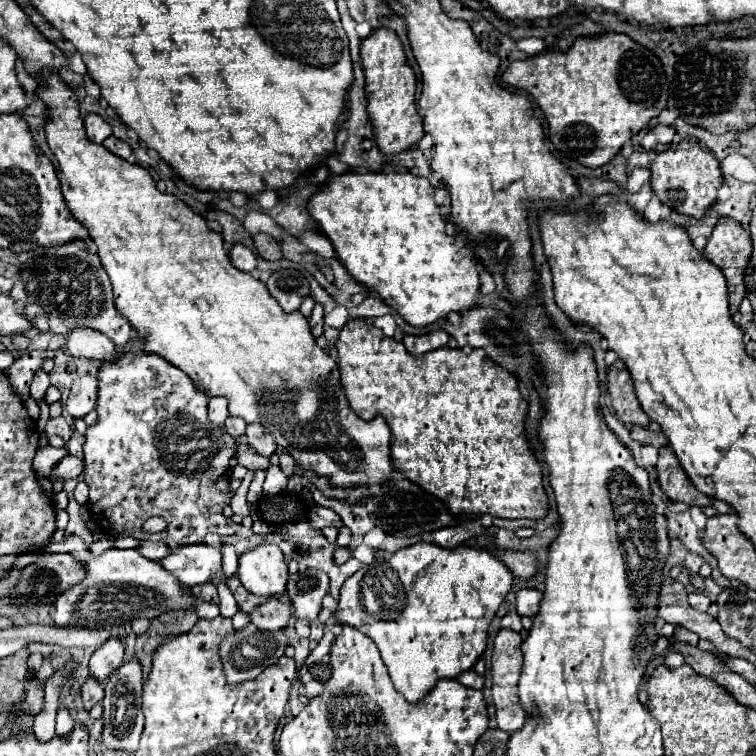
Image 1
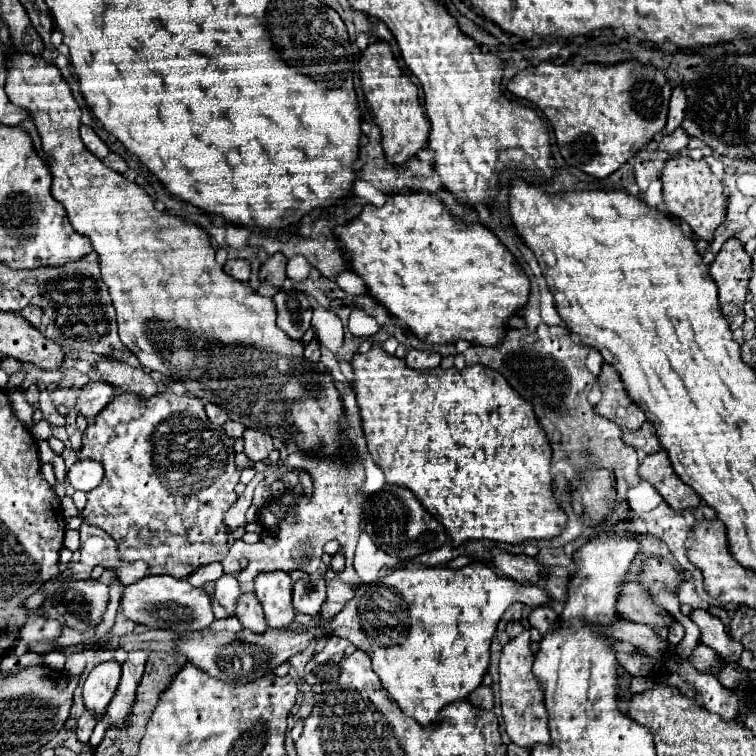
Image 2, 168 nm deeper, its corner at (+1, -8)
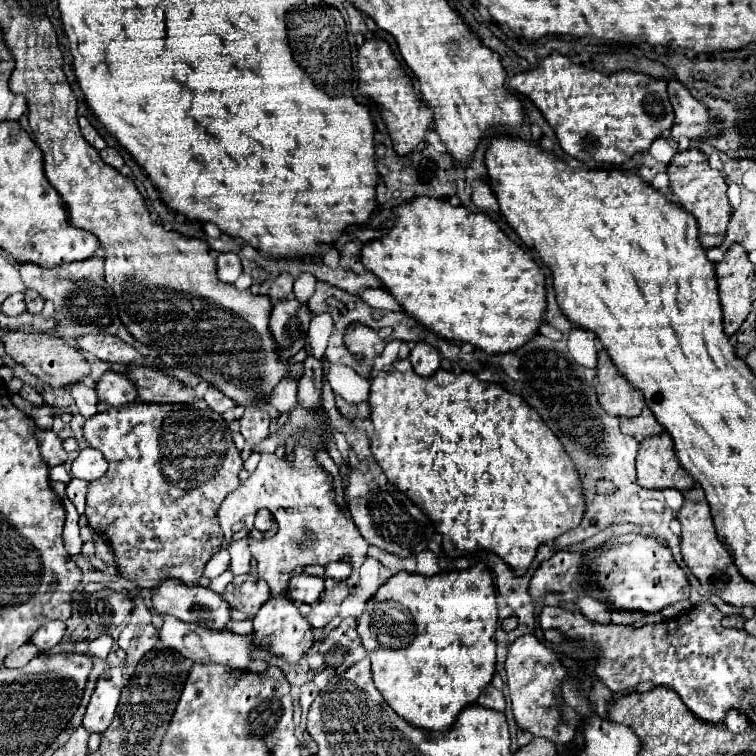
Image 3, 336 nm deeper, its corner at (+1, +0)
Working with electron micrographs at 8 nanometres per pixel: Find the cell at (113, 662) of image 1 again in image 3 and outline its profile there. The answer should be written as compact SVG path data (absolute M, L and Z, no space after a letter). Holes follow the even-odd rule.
M108 668L106 674L96 684L96 690L92 694L92 700L88 704L88 710L86 710L86 716L82 722L82 726L88 732L102 734L108 728L108 724L112 722L112 716L116 712L122 688L124 688L122 670Z

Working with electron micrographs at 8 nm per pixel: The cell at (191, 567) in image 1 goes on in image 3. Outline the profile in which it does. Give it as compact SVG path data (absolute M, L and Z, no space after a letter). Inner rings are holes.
M220 550L220 552L214 554L214 556L210 558L210 562L206 564L204 576L206 576L206 578L216 578L216 576L220 576L224 570L228 570L228 566L230 566L230 554L228 554L228 550Z

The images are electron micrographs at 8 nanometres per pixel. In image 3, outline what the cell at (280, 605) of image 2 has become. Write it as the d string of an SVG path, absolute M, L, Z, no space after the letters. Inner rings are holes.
M284 594L270 598L254 618L254 640L256 648L266 650L278 658L284 658L288 664L298 664L300 658L312 648L314 634L308 620L298 612L298 604L290 602Z

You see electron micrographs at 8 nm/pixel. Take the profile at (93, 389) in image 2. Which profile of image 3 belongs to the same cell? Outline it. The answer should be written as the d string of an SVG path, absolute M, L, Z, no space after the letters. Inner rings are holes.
M106 372L98 382L96 394L100 402L108 406L124 406L138 400L136 384L126 374L118 372Z

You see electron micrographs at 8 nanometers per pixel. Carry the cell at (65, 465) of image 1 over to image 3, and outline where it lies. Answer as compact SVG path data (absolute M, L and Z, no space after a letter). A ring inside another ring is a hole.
M94 448L80 450L78 458L72 462L72 476L82 478L86 482L102 478L106 474L106 470L108 470L106 458Z

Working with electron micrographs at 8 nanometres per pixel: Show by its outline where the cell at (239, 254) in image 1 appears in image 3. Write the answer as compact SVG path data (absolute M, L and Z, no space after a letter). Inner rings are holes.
M234 252L220 254L218 260L216 260L216 272L218 272L218 278L222 282L234 284L234 280L242 274L242 266L240 266L238 254L234 254Z

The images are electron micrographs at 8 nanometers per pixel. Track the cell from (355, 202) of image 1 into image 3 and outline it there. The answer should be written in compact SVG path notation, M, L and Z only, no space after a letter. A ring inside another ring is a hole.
M426 196L394 208L394 214L396 224L390 236L382 236L362 248L362 264L382 280L406 314L446 340L468 342L488 354L512 352L538 334L546 312L546 276L534 258L514 244L490 216Z

